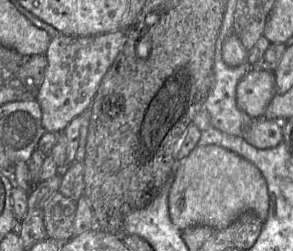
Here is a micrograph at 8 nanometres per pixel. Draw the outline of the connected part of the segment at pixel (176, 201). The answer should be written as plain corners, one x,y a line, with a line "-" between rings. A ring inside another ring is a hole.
217,145
197,146
188,156
179,160
176,177
168,196
170,218
181,231
196,225
222,230
247,211
254,212
264,223
268,216
269,203
267,183
260,170
236,153

